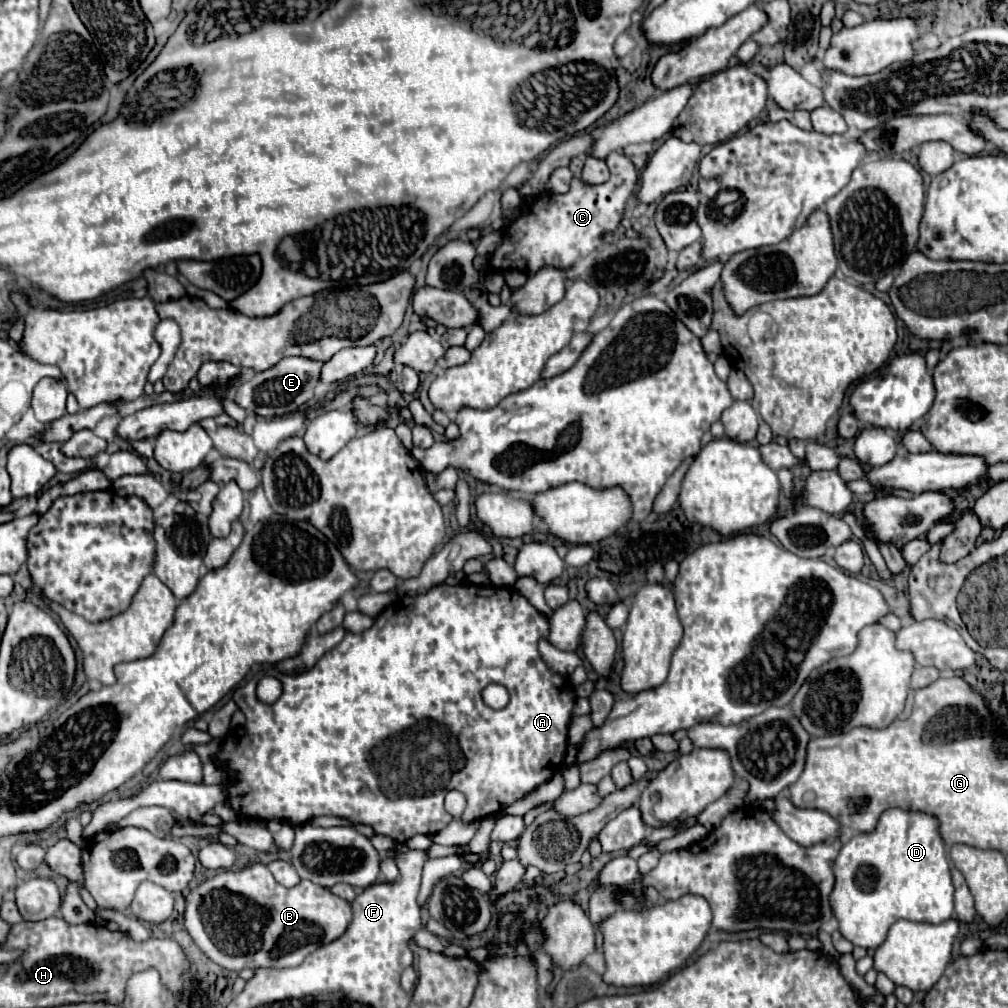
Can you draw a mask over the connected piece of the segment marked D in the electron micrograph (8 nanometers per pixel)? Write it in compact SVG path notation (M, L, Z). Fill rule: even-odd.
M888 809L882 813L878 827L872 833L860 833L842 845L834 861L836 885L830 893L830 907L838 919L838 931L856 947L876 949L888 933L888 927L898 919L920 923L942 923L954 913L954 887L950 881L950 865L944 855L944 841L938 835L938 821L926 813Z

